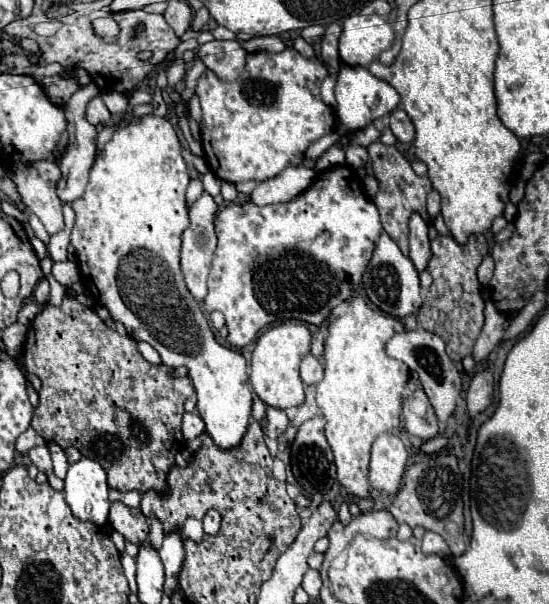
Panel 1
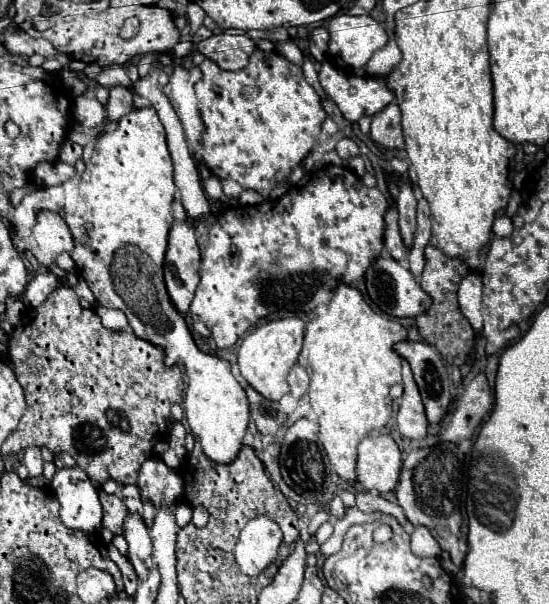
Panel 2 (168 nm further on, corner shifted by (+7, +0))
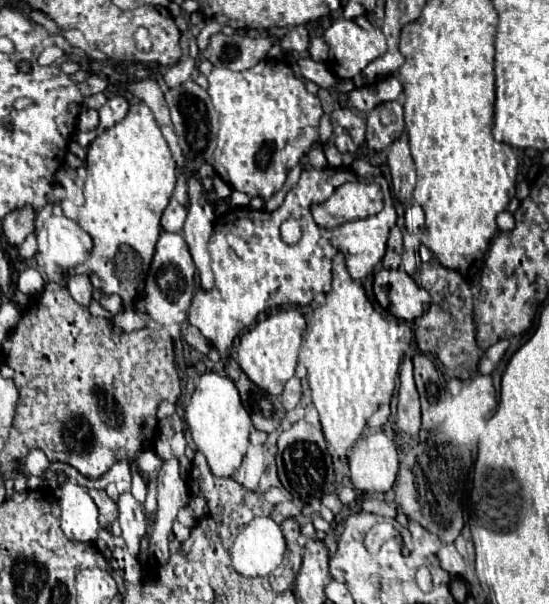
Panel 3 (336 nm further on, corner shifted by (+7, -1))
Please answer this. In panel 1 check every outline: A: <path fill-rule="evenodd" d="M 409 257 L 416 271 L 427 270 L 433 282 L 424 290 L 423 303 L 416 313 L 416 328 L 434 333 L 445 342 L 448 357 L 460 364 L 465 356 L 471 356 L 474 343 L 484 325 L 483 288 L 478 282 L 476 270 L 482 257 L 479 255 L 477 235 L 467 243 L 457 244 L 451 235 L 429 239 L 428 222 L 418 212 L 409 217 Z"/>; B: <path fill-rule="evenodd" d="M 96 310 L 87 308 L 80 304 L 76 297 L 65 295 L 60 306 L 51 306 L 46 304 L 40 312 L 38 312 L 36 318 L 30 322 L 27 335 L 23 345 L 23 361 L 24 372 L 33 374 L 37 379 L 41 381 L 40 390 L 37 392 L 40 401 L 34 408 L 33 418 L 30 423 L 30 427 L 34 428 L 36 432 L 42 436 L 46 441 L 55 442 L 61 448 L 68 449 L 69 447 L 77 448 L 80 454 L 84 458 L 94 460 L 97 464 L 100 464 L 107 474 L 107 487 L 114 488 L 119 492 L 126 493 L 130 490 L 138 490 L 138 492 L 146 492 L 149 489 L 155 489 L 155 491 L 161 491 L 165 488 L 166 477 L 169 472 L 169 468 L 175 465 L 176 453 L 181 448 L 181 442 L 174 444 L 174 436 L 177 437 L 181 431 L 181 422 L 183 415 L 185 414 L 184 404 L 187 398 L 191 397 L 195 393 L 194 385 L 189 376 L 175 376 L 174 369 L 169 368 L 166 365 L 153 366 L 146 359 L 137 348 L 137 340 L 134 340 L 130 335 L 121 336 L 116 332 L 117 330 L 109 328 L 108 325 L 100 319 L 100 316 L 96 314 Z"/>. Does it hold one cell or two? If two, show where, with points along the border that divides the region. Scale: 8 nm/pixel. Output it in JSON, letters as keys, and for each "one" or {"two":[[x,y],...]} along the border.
{"A":{"two":[[431,239],[429,245],[430,255],[426,265],[427,269]]},"B":"one"}

